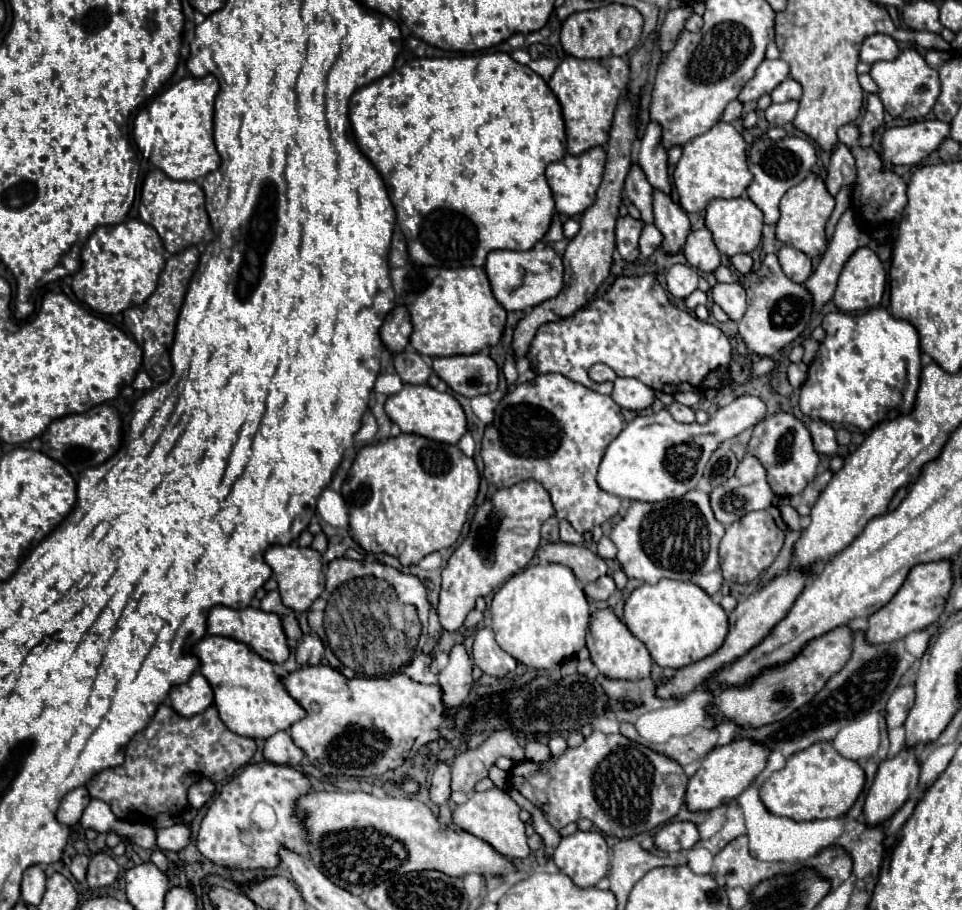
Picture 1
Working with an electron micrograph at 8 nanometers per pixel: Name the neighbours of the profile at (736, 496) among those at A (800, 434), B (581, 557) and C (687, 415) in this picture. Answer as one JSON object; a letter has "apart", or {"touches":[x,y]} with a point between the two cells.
{"A":{"touches":[765,471]},"B":"apart","C":"apart"}

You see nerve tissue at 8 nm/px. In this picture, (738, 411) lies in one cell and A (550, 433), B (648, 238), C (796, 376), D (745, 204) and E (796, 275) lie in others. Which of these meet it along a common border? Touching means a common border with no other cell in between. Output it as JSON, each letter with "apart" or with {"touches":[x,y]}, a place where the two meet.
{"A":{"touches":[599,467]},"B":"apart","C":"apart","D":"apart","E":"apart"}

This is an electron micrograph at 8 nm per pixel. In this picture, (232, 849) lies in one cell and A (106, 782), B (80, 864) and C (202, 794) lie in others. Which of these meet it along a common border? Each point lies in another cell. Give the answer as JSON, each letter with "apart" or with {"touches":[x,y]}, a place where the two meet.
{"A":{"touches":[236,773]},"B":"apart","C":{"touches":[214,795]}}

